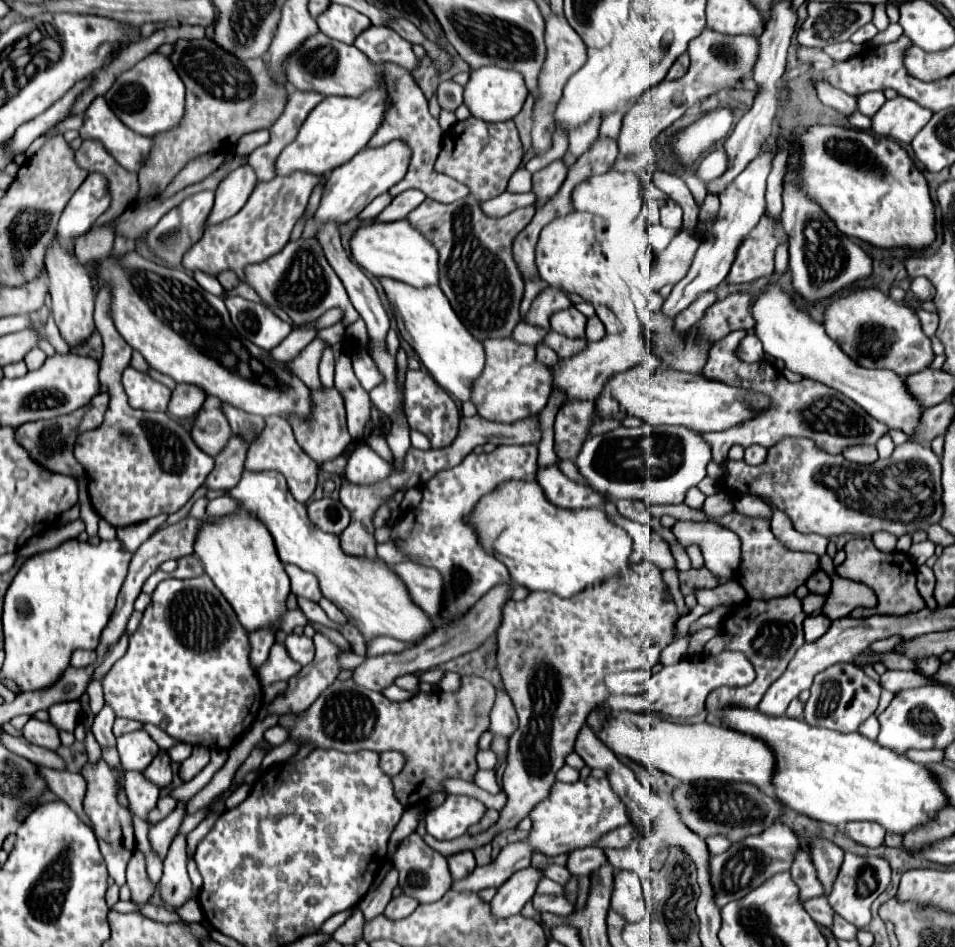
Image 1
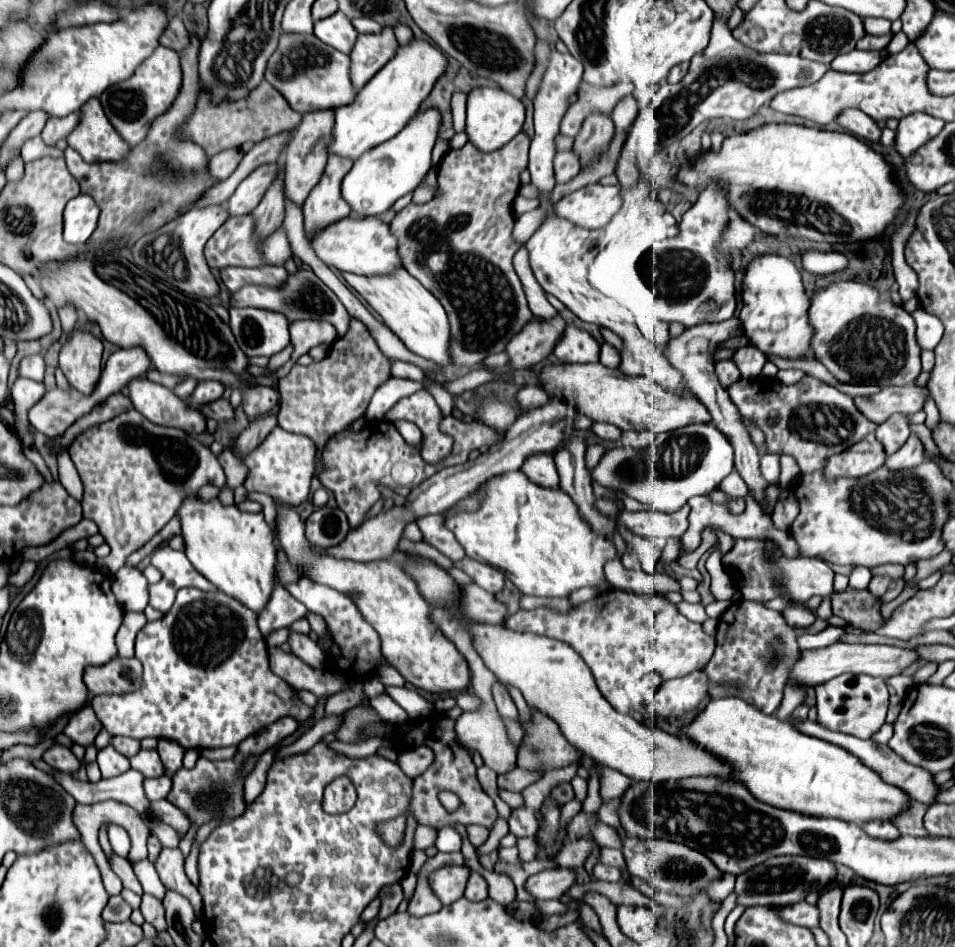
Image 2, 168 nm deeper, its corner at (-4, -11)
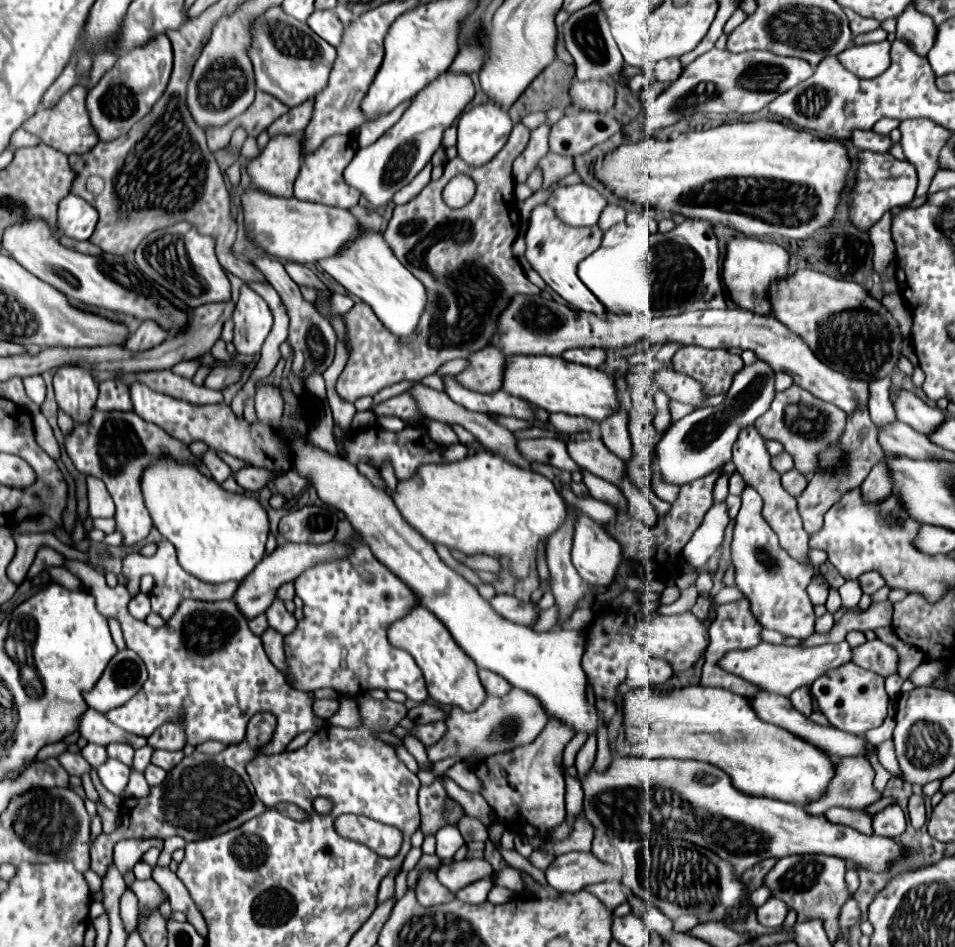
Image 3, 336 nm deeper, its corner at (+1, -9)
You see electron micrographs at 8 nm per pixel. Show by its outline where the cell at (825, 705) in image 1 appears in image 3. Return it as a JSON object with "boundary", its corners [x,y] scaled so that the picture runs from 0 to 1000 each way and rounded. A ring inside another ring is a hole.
{"boundary":[[[882,702],[880,706],[871,706],[863,711],[863,715],[850,721],[850,734],[865,755],[867,763],[875,770],[884,770],[886,774],[905,776],[909,770],[921,768],[928,759],[930,734],[926,730],[926,717],[913,709],[901,706],[898,702]]]}

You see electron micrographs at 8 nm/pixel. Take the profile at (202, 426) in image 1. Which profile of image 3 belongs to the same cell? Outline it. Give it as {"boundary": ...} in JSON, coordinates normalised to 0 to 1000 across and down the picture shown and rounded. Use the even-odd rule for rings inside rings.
{"boundary":[[[253,493],[253,495],[249,495],[249,497],[243,499],[243,504],[247,506],[247,510],[251,514],[255,514],[258,518],[270,518],[270,516],[274,516],[283,508],[281,502],[283,499],[279,499],[279,495],[268,495],[268,493]]]}

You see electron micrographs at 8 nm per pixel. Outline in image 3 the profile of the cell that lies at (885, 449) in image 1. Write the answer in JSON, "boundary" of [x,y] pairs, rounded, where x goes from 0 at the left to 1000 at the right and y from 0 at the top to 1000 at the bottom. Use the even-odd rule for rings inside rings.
{"boundary":[[[932,398],[911,404],[909,434],[911,434],[913,447],[919,453],[924,453],[926,449],[932,449],[934,445],[938,445],[938,434],[934,434],[934,426],[930,421],[930,409],[932,409]]]}

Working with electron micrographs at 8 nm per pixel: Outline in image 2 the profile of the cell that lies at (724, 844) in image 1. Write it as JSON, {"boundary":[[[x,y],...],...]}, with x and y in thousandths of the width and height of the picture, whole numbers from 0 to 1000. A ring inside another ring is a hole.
{"boundary":[[[759,922],[759,928],[757,928],[755,932],[749,932],[749,935],[740,941],[740,945],[746,951],[757,954],[757,949],[768,941],[768,937],[770,937],[770,926],[763,924],[763,922]]]}

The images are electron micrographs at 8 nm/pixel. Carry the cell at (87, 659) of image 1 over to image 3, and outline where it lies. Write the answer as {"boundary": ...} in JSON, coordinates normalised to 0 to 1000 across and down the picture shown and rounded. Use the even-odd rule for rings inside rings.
{"boundary":[[[128,685],[117,694],[117,700],[109,706],[109,713],[101,723],[94,730],[88,730],[88,740],[92,747],[111,753],[138,738],[153,717],[155,711],[149,696],[140,687]]]}

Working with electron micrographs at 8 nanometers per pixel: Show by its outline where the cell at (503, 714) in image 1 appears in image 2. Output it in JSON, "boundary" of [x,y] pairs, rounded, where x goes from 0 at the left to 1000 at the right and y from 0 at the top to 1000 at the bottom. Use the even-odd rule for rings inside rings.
{"boundary":[[[518,719],[514,730],[516,730],[516,740],[518,740],[518,744],[520,744],[520,751],[523,751],[527,757],[541,759],[541,747],[539,747],[539,742],[537,742],[537,738],[535,738],[531,725],[529,725],[527,721]]]}

